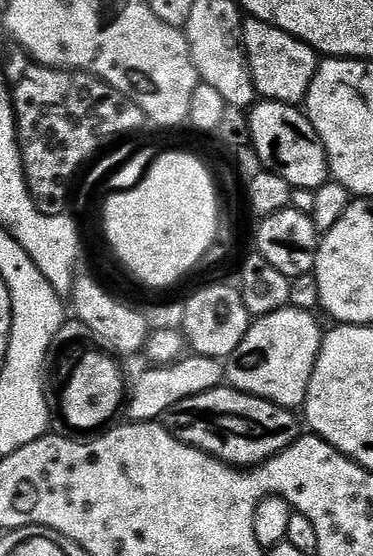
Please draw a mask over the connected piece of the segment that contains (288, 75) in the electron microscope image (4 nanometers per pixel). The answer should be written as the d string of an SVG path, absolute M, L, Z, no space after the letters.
M249 17L243 25L243 50L258 98L284 105L300 106L304 102L319 64L316 49L279 27L260 21L258 17Z

